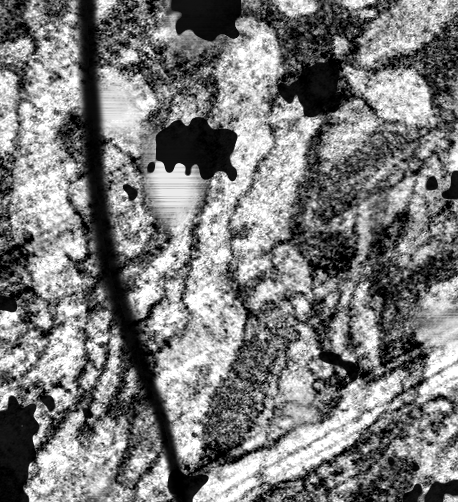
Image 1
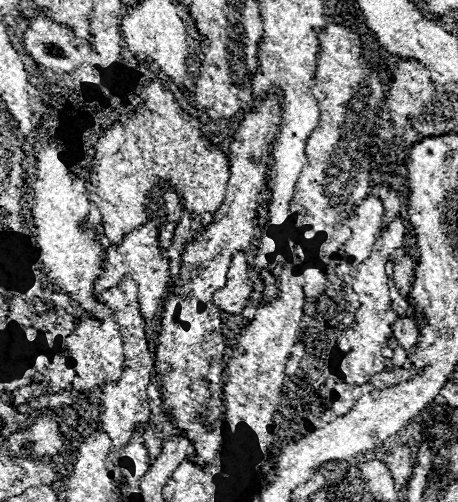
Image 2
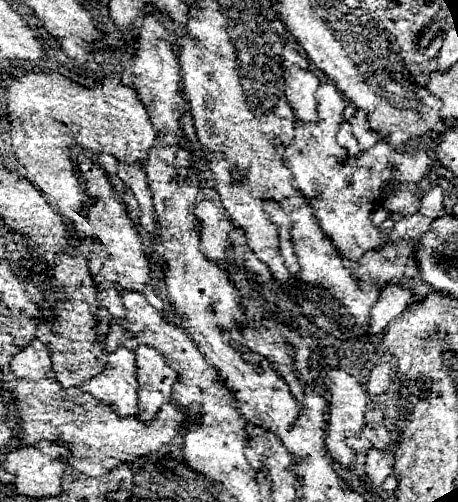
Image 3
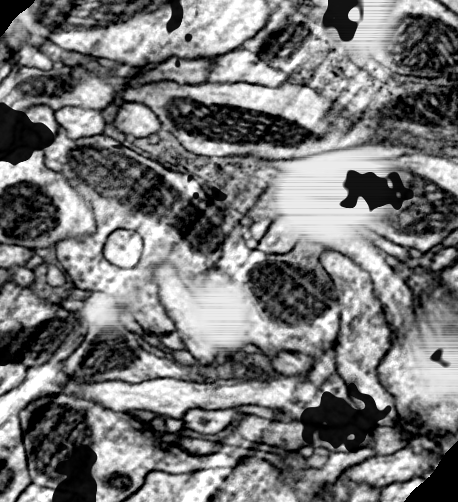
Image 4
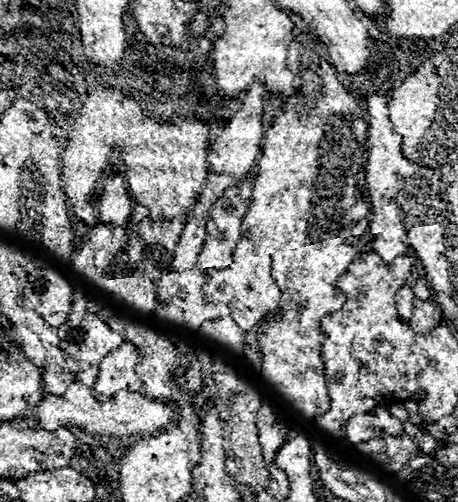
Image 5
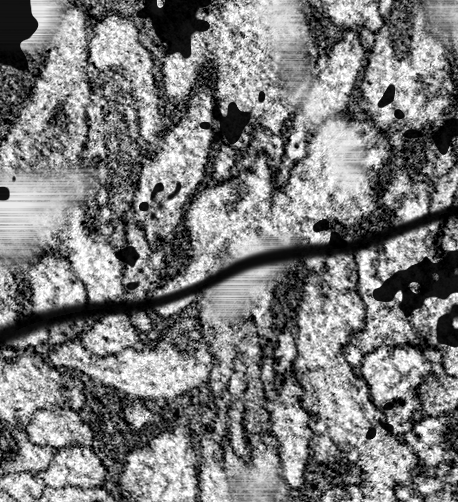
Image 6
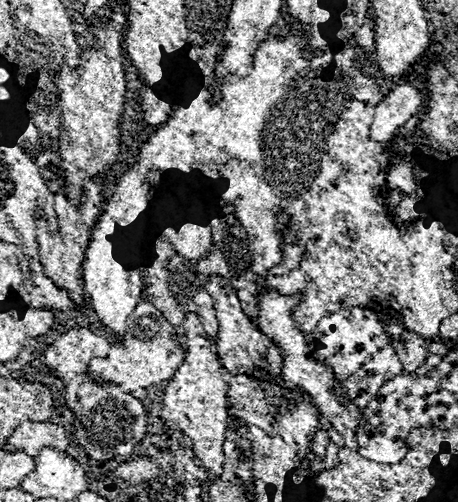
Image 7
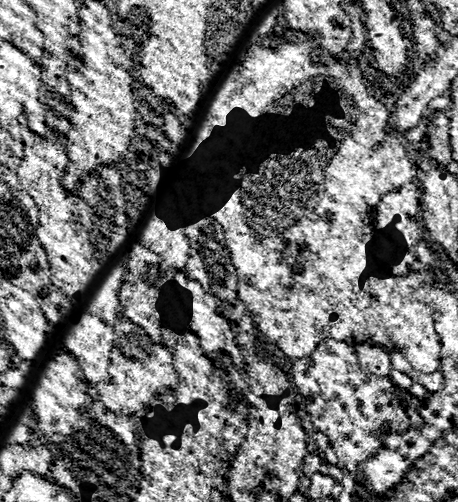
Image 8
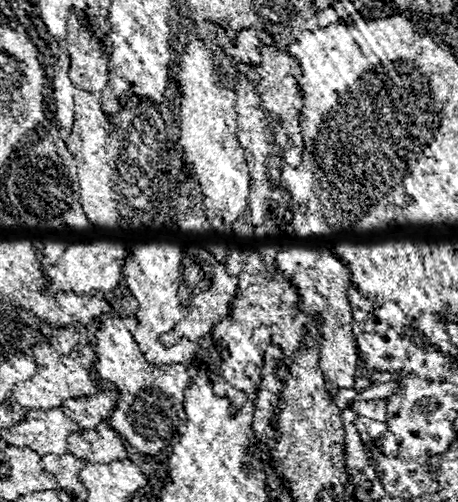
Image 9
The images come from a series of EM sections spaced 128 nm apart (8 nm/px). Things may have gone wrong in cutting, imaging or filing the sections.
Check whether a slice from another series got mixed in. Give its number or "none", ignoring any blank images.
4

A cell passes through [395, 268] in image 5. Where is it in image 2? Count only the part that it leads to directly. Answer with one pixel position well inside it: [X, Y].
[360, 347]

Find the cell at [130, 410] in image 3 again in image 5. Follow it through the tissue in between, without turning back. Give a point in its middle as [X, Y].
[85, 337]

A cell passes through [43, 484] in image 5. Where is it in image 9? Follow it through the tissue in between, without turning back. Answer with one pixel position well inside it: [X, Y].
[88, 412]

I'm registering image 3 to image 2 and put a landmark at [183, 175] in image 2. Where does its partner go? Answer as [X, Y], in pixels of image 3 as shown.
[119, 162]

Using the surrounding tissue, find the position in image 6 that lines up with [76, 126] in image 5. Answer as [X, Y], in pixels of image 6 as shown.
[167, 75]

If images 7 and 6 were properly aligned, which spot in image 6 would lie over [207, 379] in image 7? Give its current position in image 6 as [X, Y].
[244, 399]

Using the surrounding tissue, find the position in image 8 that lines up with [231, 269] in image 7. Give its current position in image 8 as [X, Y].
[214, 296]

